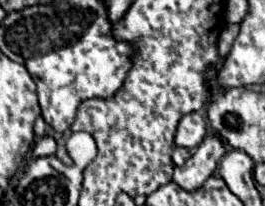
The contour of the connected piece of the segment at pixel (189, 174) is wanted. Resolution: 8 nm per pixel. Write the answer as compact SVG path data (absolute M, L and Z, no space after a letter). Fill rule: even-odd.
M207 136L199 144L195 154L183 166L175 168L173 182L183 190L199 190L199 186L203 186L203 182L207 182L207 178L215 174L217 158L221 158L223 154L223 142L215 136Z

